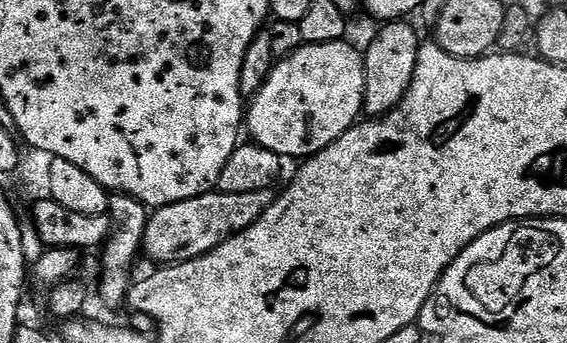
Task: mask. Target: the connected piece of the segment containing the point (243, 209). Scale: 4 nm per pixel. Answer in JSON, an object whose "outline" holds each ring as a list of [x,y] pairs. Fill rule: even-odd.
{"outline":[[[272,189],[257,190],[253,194],[229,194],[212,190],[201,194],[197,198],[189,198],[185,202],[173,202],[164,208],[156,208],[147,217],[145,234],[143,235],[143,252],[151,260],[156,260],[156,265],[170,266],[172,264],[184,264],[198,256],[204,256],[212,252],[221,242],[225,242],[231,236],[236,236],[245,231],[249,226],[256,224],[265,210],[275,201],[276,193]]]}

